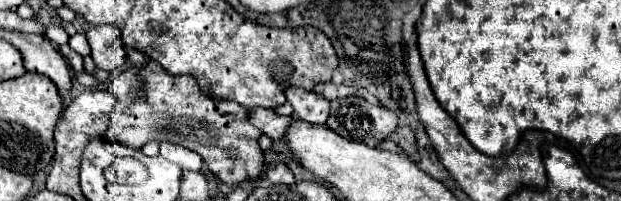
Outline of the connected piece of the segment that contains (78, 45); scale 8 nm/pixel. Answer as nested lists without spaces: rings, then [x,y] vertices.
[[[75,34],[75,36],[71,36],[69,38],[69,46],[77,52],[77,54],[81,54],[81,56],[89,56],[89,44],[87,44],[87,38],[83,36],[83,34]]]

